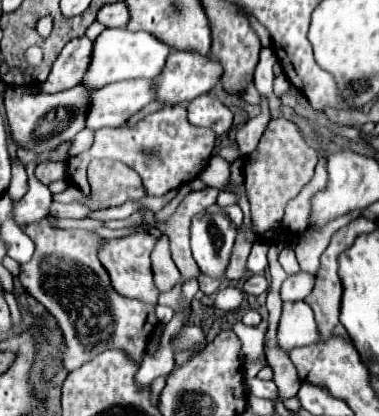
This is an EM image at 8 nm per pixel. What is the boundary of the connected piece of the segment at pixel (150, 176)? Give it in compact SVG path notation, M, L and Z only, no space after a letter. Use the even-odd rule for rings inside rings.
M183 105L165 107L165 109L159 109L151 115L147 115L145 119L141 119L135 127L95 131L93 145L87 151L83 151L81 155L69 159L67 179L73 181L85 195L88 195L91 190L90 186L89 191L83 191L83 189L85 189L85 185L89 185L87 181L89 161L95 157L111 157L111 159L123 161L127 167L135 169L141 175L141 181L143 181L143 187L147 189L147 195L161 197L167 191L173 191L179 185L195 179L195 161L199 161L199 149L203 149L203 129L193 127L187 121L187 109ZM175 127L177 129L187 127L185 131L189 133L189 137L177 139L177 141L171 139L171 135L167 135L167 129L175 129Z

